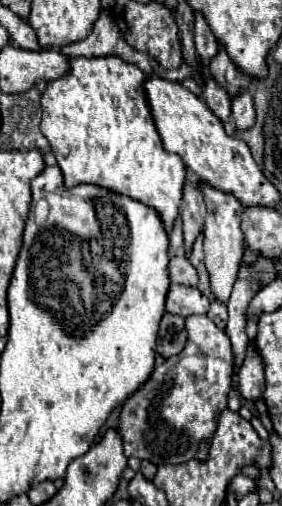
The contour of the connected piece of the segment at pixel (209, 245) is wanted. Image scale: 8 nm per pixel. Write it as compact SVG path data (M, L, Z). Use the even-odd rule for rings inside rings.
M201 183L203 189L203 197L205 197L205 205L207 205L207 213L205 213L205 225L203 225L203 247L205 247L205 267L209 271L209 281L211 281L211 291L215 295L217 301L227 303L227 299L231 297L231 287L235 285L235 275L239 273L239 263L243 257L243 233L239 229L239 215L243 211L241 203L229 195L229 193L221 193L205 183Z

